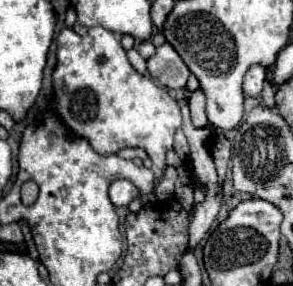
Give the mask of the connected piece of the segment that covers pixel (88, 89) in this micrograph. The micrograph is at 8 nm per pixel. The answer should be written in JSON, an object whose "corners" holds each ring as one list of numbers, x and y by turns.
{"corners":[[101,26,90,29,88,36,75,34,73,30,61,30,57,36,57,66,53,70,53,100,49,106,71,136,85,138,97,154,117,154,123,148,143,148,153,162,153,172,159,182,165,168,165,154,173,148,175,130,181,128,181,112,175,98,155,84,153,78,139,74,127,60,125,50,117,36]]}

